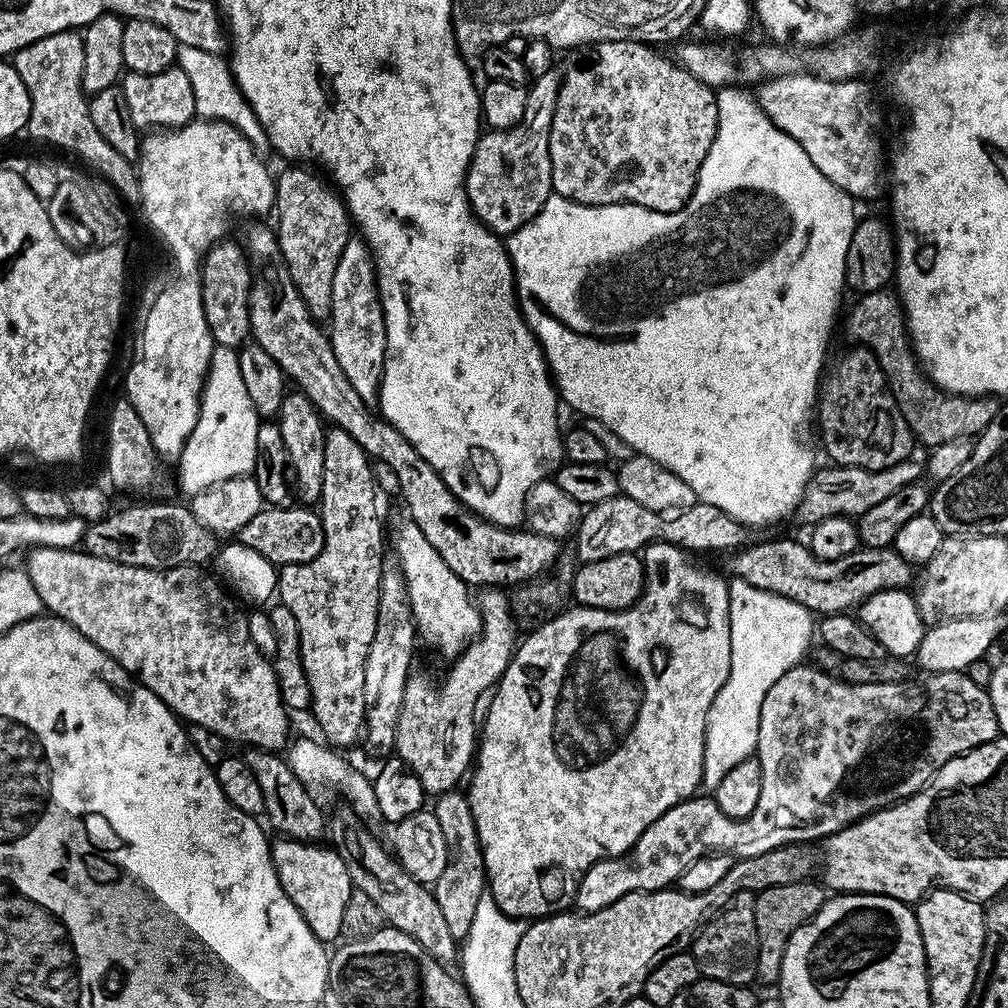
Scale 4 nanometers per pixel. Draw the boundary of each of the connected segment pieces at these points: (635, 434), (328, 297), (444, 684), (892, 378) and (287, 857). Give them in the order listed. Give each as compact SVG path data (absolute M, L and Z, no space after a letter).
M725 86L719 89L716 105L718 106L720 121L718 122L716 137L702 162L699 174L696 176L696 185L691 198L679 210L676 212L655 212L637 204L594 206L593 204L579 204L553 194L546 202L546 206L542 206L542 210L533 220L526 222L526 226L522 226L518 231L507 237L506 247L508 256L512 260L512 273L516 275L516 298L520 302L520 310L524 313L525 322L532 327L536 339L540 341L540 347L544 349L544 356L548 359L548 371L552 373L552 379L561 401L565 405L569 404L574 411L581 412L581 417L597 420L602 422L602 426L614 430L614 434L618 434L618 438L622 438L622 442L629 444L635 455L650 458L654 462L666 466L666 470L678 474L678 478L682 478L682 482L686 482L686 486L690 486L690 490L694 490L699 503L718 506L718 510L730 514L730 518L734 518L742 526L753 524L754 527L760 528L763 524L776 524L779 520L784 520L787 516L791 517L795 513L796 507L800 505L804 488L808 485L808 479L814 471L811 450L806 445L800 444L800 423L807 418L808 411L811 408L813 411L818 400L818 389L822 373L826 368L824 351L827 350L828 339L832 336L832 319L836 316L836 307L840 304L840 295L846 292L844 282L846 249L850 246L850 234L854 234L858 213L856 213L855 206L852 205L855 204L853 197L849 196L847 192L843 192L838 186L834 186L834 182L830 182L830 178L823 176L818 170L818 166L814 166L814 162L810 162L806 150L802 150L802 146L798 146L798 142L794 138L790 138L790 134L778 130L778 126L774 126L774 122L760 109L760 105L751 95L743 96L738 89L739 87L736 86Z
M288 166L281 176L275 177L274 231L298 294L302 294L313 316L328 318L332 315L334 270L338 270L338 258L346 250L348 231L353 231L354 225L339 191L319 171L300 167L308 166Z
M489 588L479 595L482 631L451 661L452 669L441 682L440 688L432 684L428 676L413 675L406 682L402 694L400 717L396 723L395 755L407 764L418 782L422 782L425 793L432 798L453 791L459 785L456 783L469 775L478 751L474 702L478 702L478 694L489 691L504 675L518 647L518 624L514 612L512 614L508 609L505 593L499 588Z
M895 291L866 292L848 312L848 332L863 346L876 355L888 377L888 387L892 390L897 406L902 410L910 426L913 437L931 450L954 438L969 436L975 438L994 422L1001 401L994 396L954 396L943 392L928 379L920 367L912 342L908 338L908 323L904 321L904 307Z
M276 838L270 844L272 870L280 883L280 891L294 902L297 916L304 919L312 933L325 942L339 941L346 901L354 889L346 862L339 852L335 847L323 848L322 845L320 842Z

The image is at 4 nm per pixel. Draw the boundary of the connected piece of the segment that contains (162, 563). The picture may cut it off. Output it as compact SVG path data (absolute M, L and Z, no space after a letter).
M160 500L157 504L132 504L121 512L112 511L104 519L89 523L84 529L83 551L98 558L106 558L110 562L118 562L126 566L139 568L177 568L183 564L204 566L215 557L218 551L217 537L202 526L192 516L191 507L184 504L167 504Z

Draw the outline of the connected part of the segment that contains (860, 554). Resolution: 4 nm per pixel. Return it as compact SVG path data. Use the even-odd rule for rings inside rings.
M764 540L761 544L750 544L733 555L737 556L732 560L731 575L758 590L790 598L813 614L848 612L882 590L907 589L913 583L913 565L903 560L893 547L861 547L842 558L819 560L807 543L799 544L796 540Z

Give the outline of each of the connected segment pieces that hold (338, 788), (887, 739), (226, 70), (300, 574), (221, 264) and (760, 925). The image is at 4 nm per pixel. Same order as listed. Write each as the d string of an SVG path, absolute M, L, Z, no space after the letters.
M293 739L286 749L288 765L290 770L294 770L294 774L298 774L298 782L302 782L302 786L306 786L310 798L317 800L321 806L327 805L327 800L332 800L336 795L340 795L356 807L354 812L357 817L363 818L365 821L372 819L375 821L379 817L380 811L378 810L378 798L374 798L372 780L364 777L358 769L352 768L350 761L340 757L343 755L339 751L333 750L327 743L317 740Z
M801 662L795 668L786 670L786 674L782 674L782 678L778 678L778 682L774 682L774 686L770 686L770 690L766 690L766 698L762 698L762 714L758 722L758 743L756 743L754 753L755 759L759 760L762 766L762 794L758 794L758 806L754 806L754 810L745 820L735 820L722 814L722 810L716 805L715 799L711 795L697 794L688 797L680 804L675 804L673 808L666 810L666 814L662 814L662 818L658 818L654 822L650 822L650 826L646 826L646 830L638 838L638 842L634 846L630 846L630 850L626 850L620 856L608 856L605 860L600 860L594 866L590 866L590 870L586 870L586 874L576 891L575 907L582 912L593 912L594 910L602 910L602 906L610 906L610 902L618 902L618 898L631 892L653 892L659 888L675 885L686 870L686 866L698 862L703 856L709 854L731 854L733 857L739 858L754 854L766 854L766 850L774 850L778 846L786 846L787 844L808 844L813 842L812 840L823 841L848 824L853 824L855 820L869 816L876 809L887 808L903 800L906 796L914 795L932 779L939 768L946 766L946 762L950 762L950 758L961 756L963 752L974 750L1001 735L992 700L988 697L988 689L976 685L975 682L970 682L967 672L934 672L920 679L924 680L914 681L915 679L913 679L911 682L902 684L858 686L857 684L847 684L844 680L836 680L830 674L826 674L822 669L808 662Z
M180 46L176 50L176 64L182 70L186 70L186 75L190 77L190 82L194 85L194 102L196 103L197 117L205 120L225 120L227 124L233 124L246 139L253 142L260 142L265 139L264 127L258 122L254 110L244 100L244 95L240 93L240 88L232 78L232 69L227 59L221 58L215 52L206 50L194 50L194 46Z
M329 427L326 431L326 470L322 474L322 490L318 501L324 531L322 554L318 554L318 558L308 564L283 565L278 572L279 603L284 604L298 622L302 666L306 670L312 695L311 715L316 715L316 724L324 731L323 739L340 750L350 747L359 736L361 739L366 728L368 703L363 690L364 669L366 654L369 653L370 642L374 637L379 583L386 559L386 536L384 540L380 512L376 509L376 496L378 497L378 485L370 457L346 430Z
M225 238L219 244L212 245L207 252L203 253L202 260L204 260L204 269L199 269L198 275L212 343L222 348L239 350L249 343L252 330L248 299L252 293L254 269L245 249L241 245L239 248L232 238Z
M809 878L790 882L786 886L770 886L770 890L756 893L754 906L754 926L758 930L758 966L756 967L756 980L759 983L775 985L780 979L782 958L786 954L786 946L794 934L794 930L802 927L807 920L824 905L826 888L823 883Z

